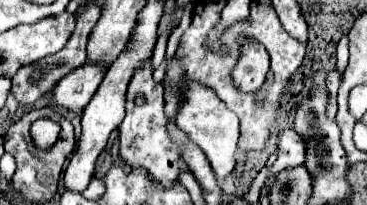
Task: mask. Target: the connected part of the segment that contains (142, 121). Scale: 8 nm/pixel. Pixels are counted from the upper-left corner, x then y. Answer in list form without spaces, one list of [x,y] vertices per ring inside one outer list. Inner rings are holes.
[[[151,62],[143,64],[131,78],[127,88],[127,114],[125,120],[119,126],[119,154],[121,158],[131,166],[145,166],[153,178],[163,182],[163,186],[171,186],[171,182],[177,182],[179,170],[187,170],[183,166],[183,160],[179,158],[179,150],[175,150],[175,144],[171,138],[167,138],[167,118],[163,114],[163,86],[153,82],[151,76]],[[141,94],[145,98],[143,104],[135,104],[135,96]]]

